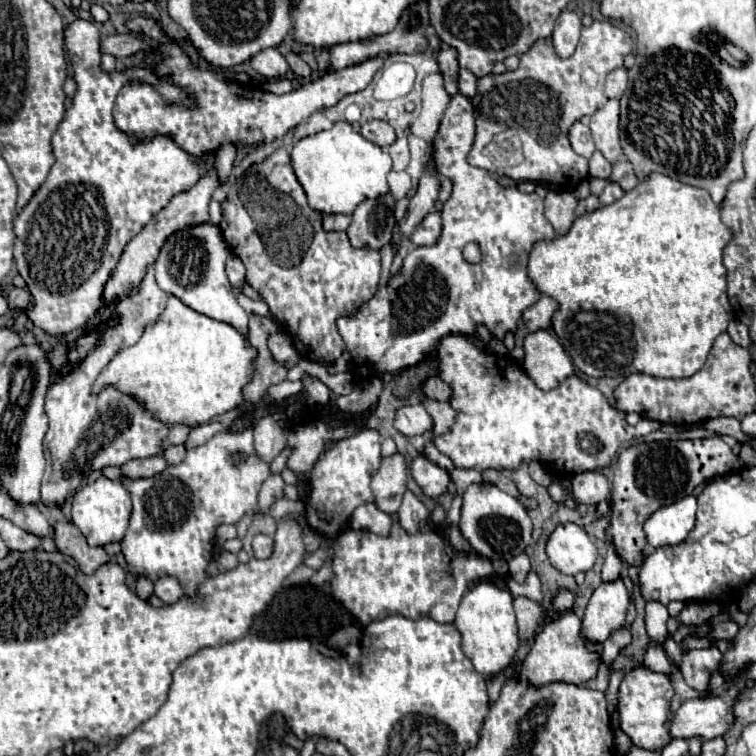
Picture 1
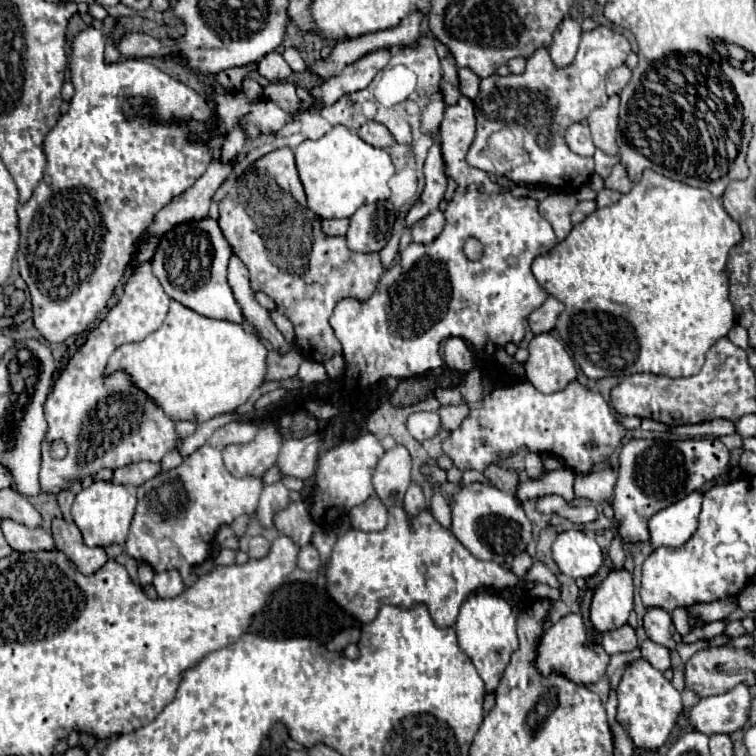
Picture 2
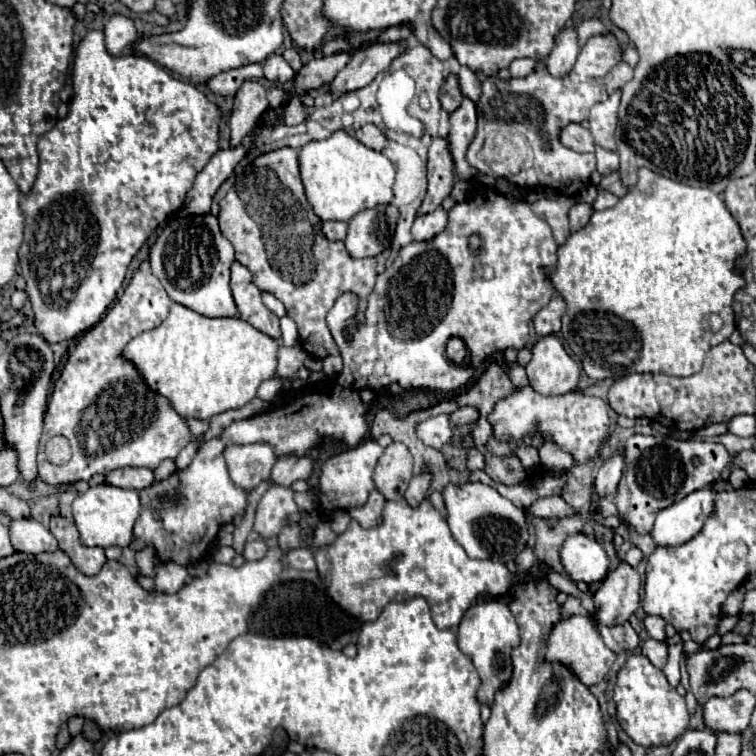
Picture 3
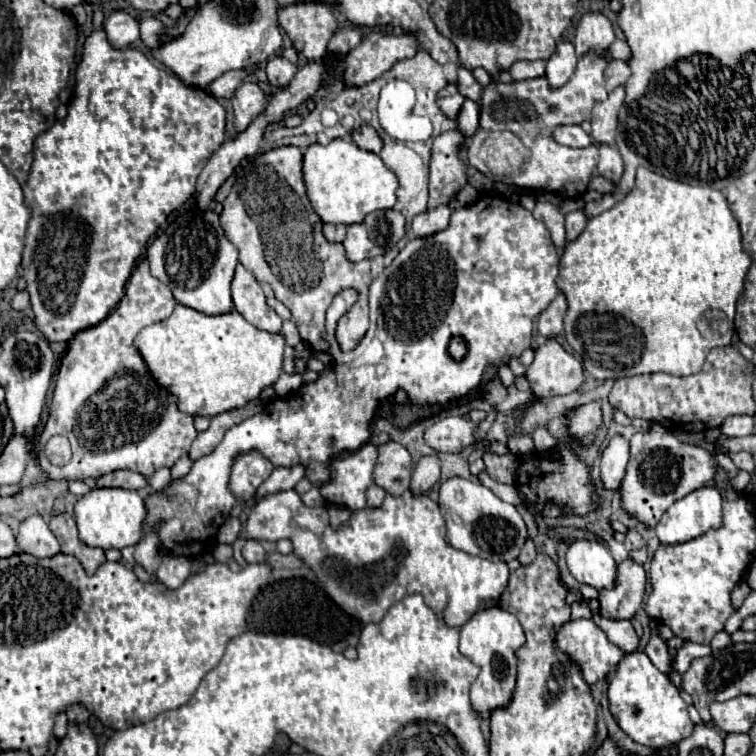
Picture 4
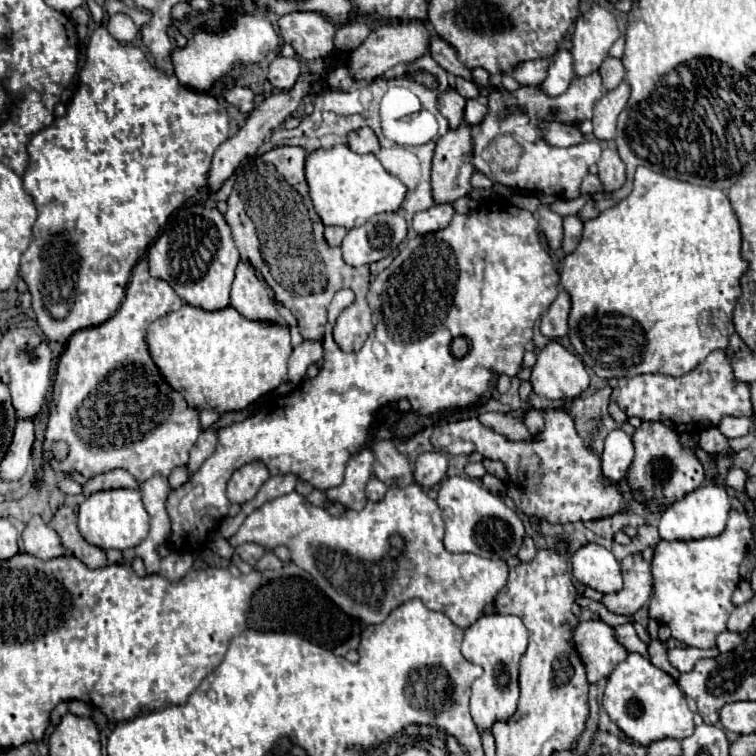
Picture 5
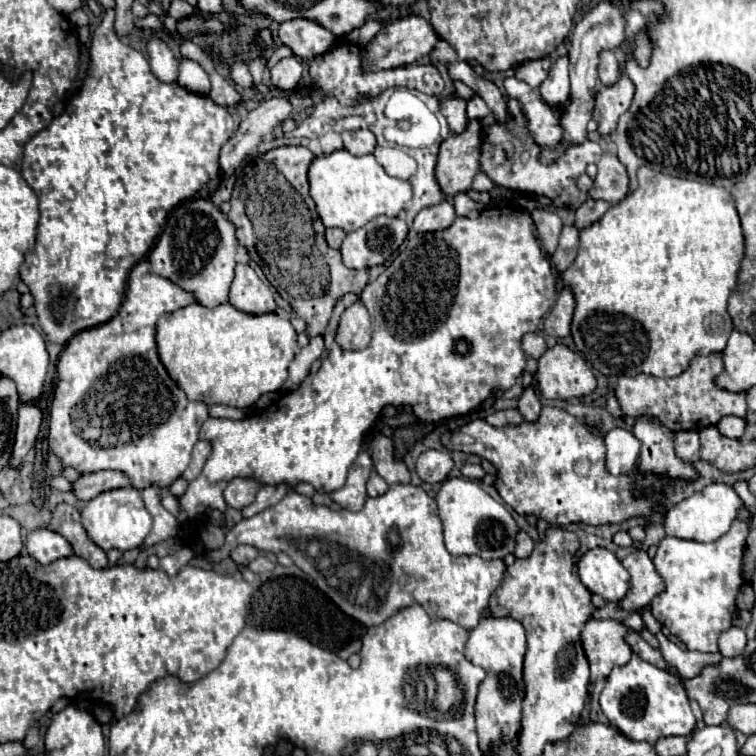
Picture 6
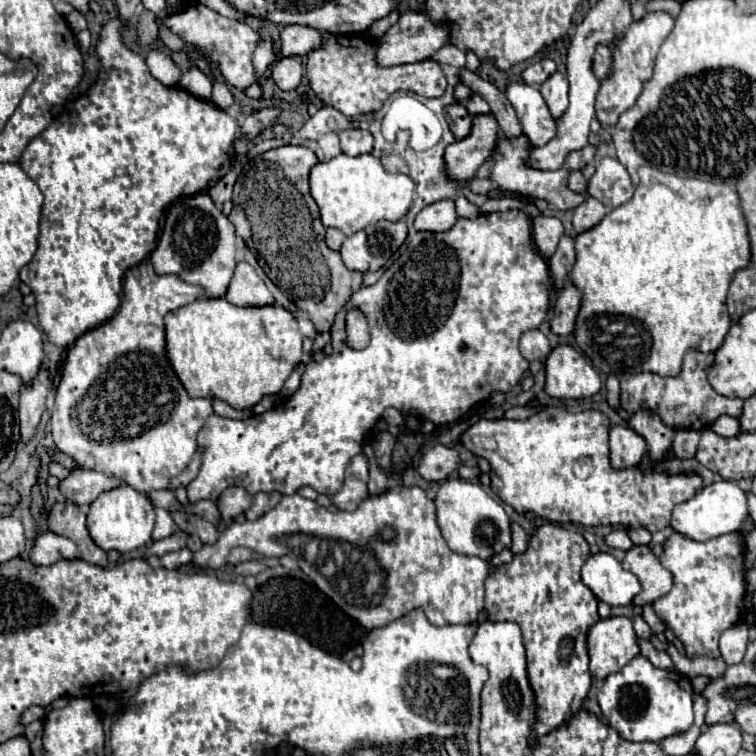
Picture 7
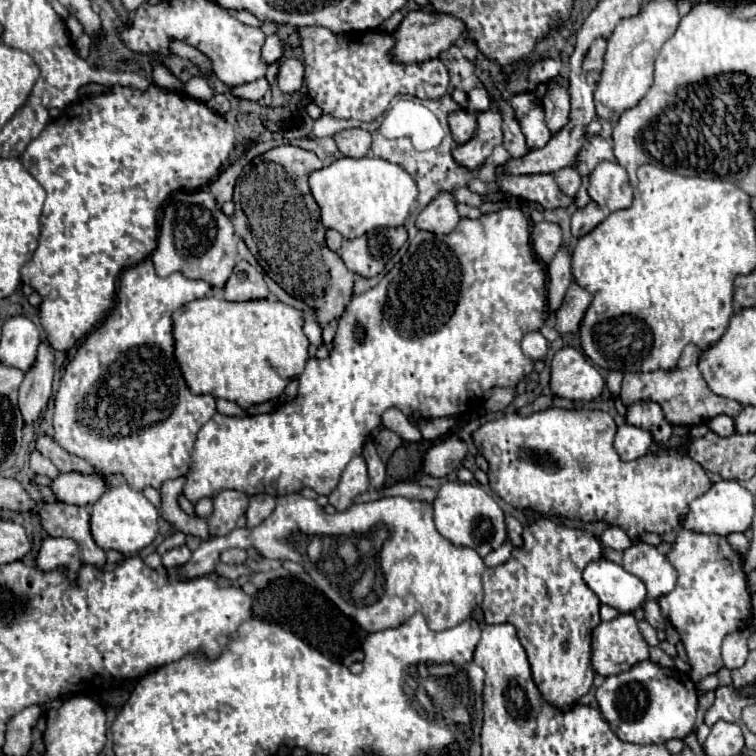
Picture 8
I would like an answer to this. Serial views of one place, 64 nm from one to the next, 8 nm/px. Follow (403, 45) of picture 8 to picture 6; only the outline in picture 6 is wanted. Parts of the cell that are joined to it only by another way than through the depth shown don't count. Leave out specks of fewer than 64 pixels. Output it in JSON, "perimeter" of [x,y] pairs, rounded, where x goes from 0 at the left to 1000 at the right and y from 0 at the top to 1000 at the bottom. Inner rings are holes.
{"perimeter":[[[540,19],[540,21],[524,24],[513,34],[508,34],[508,40],[500,42],[492,56],[487,56],[487,61],[481,63],[481,85],[495,95],[545,85],[556,77],[563,77],[577,63],[579,53],[582,50],[579,50],[577,40],[571,37],[571,32],[563,24],[550,21],[550,19]]]}

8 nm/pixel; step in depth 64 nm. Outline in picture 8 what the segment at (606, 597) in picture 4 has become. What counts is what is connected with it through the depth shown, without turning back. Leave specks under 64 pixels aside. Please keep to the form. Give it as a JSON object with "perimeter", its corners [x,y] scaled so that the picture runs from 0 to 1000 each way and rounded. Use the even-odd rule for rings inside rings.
{"perimeter":[[[854,717],[836,720],[825,728],[825,751],[854,772],[860,794],[870,794],[889,783],[897,767],[886,741]]]}

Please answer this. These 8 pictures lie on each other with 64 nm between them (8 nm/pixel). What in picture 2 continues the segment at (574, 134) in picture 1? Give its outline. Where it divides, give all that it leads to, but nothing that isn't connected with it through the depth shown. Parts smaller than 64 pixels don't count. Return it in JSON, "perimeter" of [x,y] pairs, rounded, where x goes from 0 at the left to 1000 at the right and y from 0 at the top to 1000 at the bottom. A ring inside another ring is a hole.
{"perimeter":[[[754,164],[746,183],[749,183],[751,196],[767,206],[783,206],[788,198],[780,180],[780,169],[772,164]]]}

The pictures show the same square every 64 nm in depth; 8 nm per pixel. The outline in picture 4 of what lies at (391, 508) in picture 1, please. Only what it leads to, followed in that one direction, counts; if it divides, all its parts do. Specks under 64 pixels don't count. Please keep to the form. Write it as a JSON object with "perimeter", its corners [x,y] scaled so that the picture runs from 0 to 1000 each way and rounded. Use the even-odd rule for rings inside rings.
{"perimeter":[[[524,585],[500,590],[500,611],[495,619],[495,638],[511,651],[526,656],[542,646],[545,606],[540,595]]]}

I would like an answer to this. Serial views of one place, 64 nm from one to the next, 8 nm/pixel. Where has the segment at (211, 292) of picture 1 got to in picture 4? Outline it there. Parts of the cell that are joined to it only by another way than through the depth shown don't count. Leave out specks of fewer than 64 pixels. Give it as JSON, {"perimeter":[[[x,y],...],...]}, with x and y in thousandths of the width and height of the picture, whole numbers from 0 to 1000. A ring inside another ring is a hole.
{"perimeter":[[[235,278],[225,286],[222,302],[196,328],[198,360],[217,373],[230,394],[270,415],[304,413],[304,373],[315,349],[315,328],[299,315],[283,278]]]}

